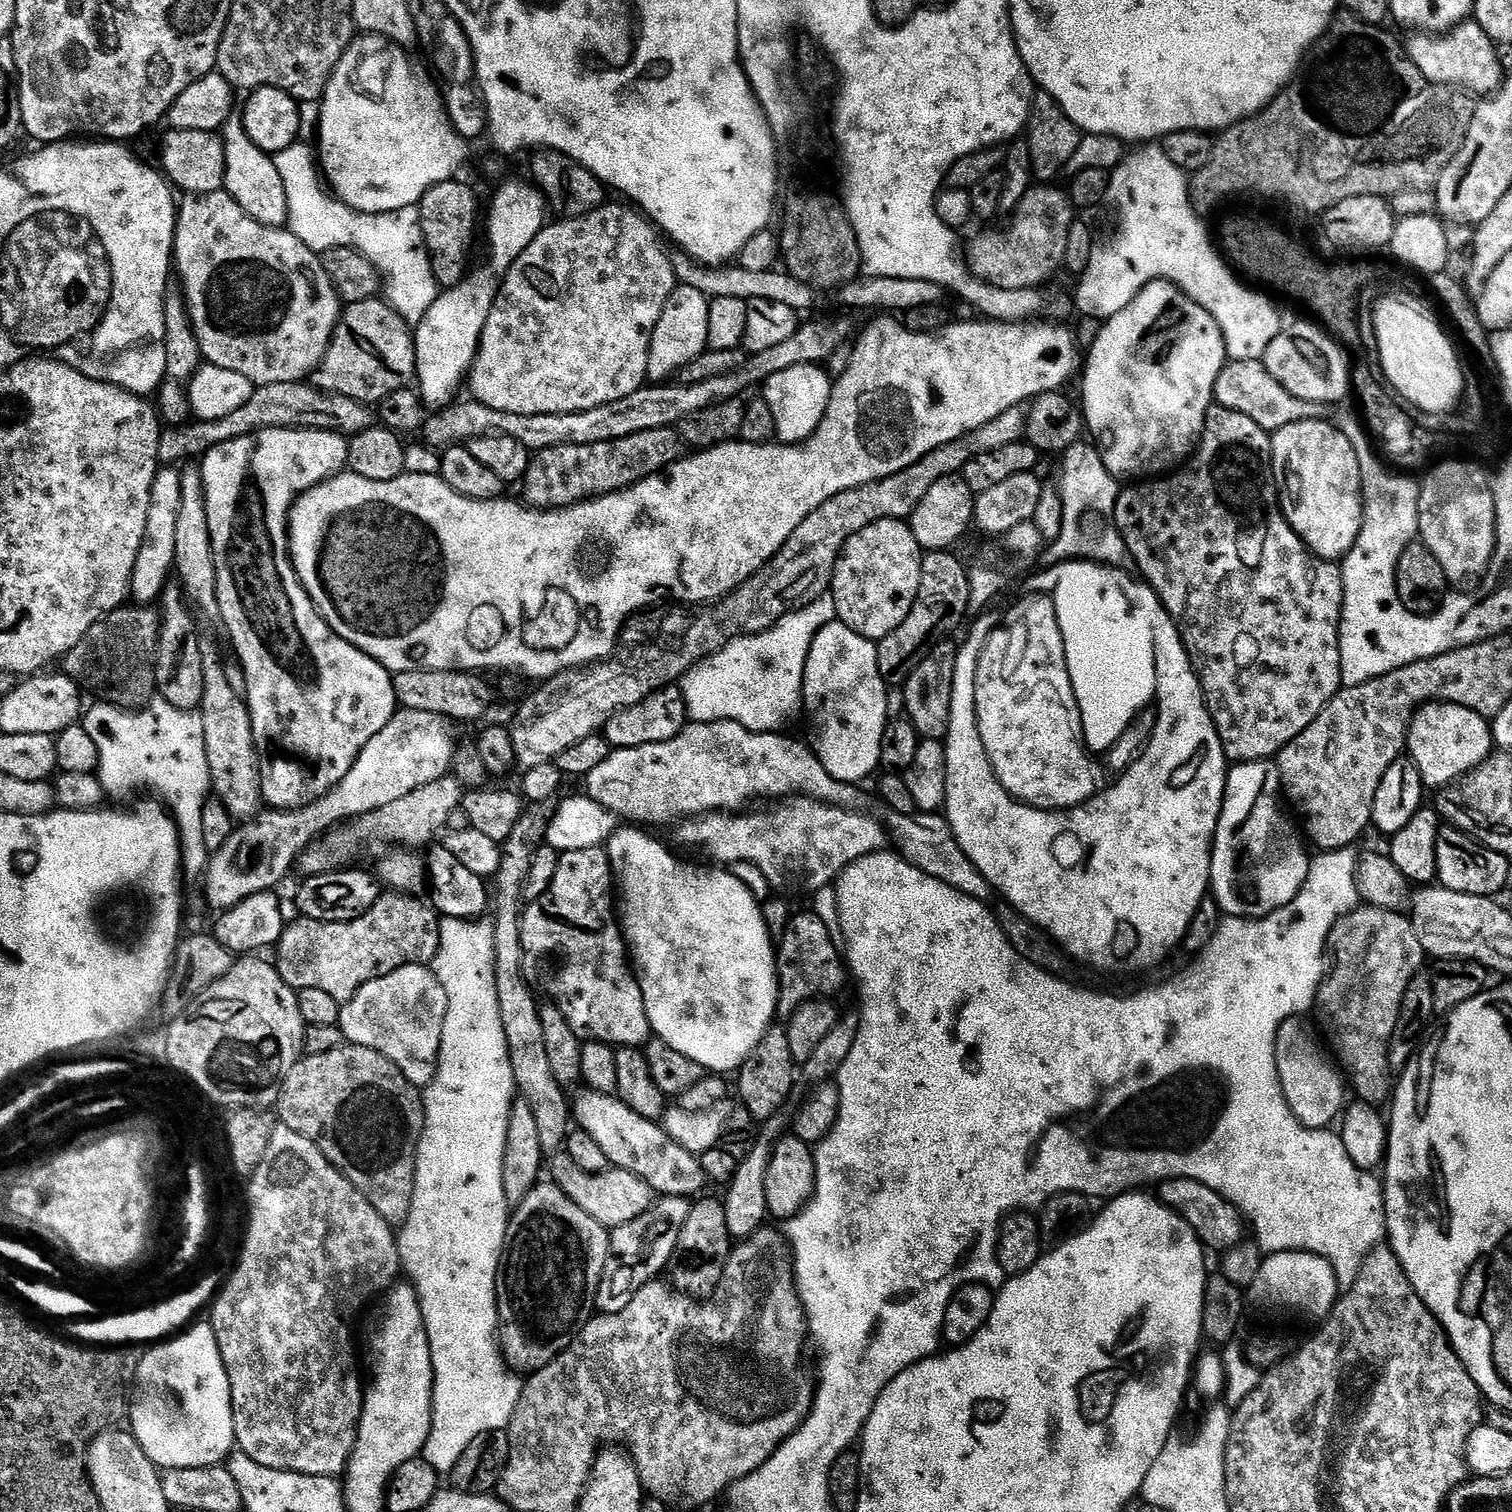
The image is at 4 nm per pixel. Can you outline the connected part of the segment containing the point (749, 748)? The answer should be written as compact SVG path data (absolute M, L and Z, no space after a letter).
M729 720L713 724L692 722L683 732L670 738L670 742L615 749L588 772L586 795L601 804L607 812L615 812L617 817L629 816L632 822L653 820L656 824L663 820L680 822L685 818L700 818L714 812L740 810L748 806L743 804L756 799L780 802L785 798L809 796L811 800L820 800L823 804L855 805L861 790L857 785L835 780L807 743L799 744L784 735L780 732L751 732L749 728Z

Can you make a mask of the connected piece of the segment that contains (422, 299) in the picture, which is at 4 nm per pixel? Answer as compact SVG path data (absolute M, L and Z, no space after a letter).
M297 142L274 156L289 203L288 231L317 254L326 253L331 248L352 248L365 256L382 277L383 299L409 325L419 324L442 291L442 285L436 281L432 269L428 246L424 242L424 221L420 219L419 207L382 214L354 210L337 200L326 187L318 167L317 153L308 148L307 143Z

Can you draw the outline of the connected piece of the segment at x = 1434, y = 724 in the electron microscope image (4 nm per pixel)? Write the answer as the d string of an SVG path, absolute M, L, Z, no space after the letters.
M1445 703L1426 704L1413 715L1408 725L1408 739L1406 741L1407 751L1412 752L1412 760L1415 771L1424 777L1425 785L1440 788L1443 784L1455 785L1464 779L1480 764L1485 764L1494 752L1494 741L1492 738L1492 725L1487 719L1479 716L1474 710L1462 706Z

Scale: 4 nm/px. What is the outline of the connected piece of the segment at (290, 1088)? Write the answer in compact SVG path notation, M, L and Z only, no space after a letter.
M347 1042L328 1052L312 1052L288 1071L274 1108L280 1111L279 1123L283 1127L316 1141L327 1160L368 1197L385 1223L398 1226L404 1222L416 1185L416 1150L424 1129L424 1101L421 1089L411 1084L394 1062L374 1050Z

